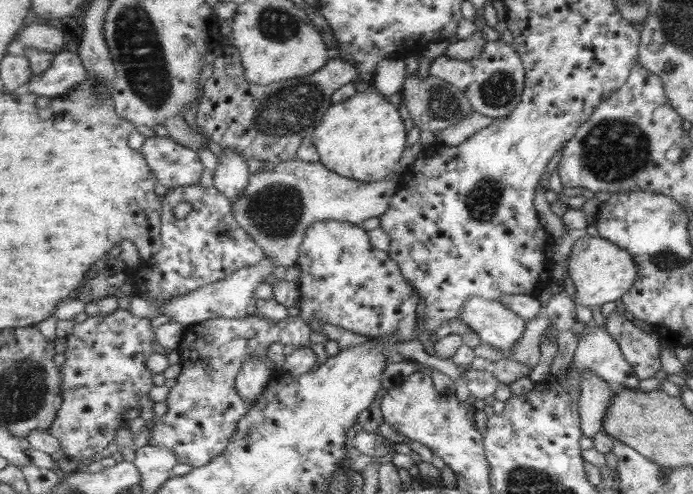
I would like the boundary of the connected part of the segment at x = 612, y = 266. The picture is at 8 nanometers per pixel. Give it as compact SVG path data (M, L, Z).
M587 236L577 240L569 256L569 264L570 276L578 289L578 294L573 297L574 301L577 305L587 307L615 303L616 300L623 299L640 278L640 267L633 253L601 236Z

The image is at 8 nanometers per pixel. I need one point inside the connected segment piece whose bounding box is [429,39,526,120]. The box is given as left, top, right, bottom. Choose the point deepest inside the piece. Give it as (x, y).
(495, 82)

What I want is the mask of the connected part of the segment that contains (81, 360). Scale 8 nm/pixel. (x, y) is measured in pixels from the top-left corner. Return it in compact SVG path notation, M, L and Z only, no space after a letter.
M119 308L107 316L91 316L84 322L74 324L72 333L66 338L65 362L62 371L62 409L59 410L49 432L61 442L61 451L68 461L85 458L89 460L109 444L117 440L117 430L128 427L133 420L143 416L141 398L149 400L151 390L155 388L153 372L147 368L147 360L157 352L156 329L151 320L133 315L128 309Z

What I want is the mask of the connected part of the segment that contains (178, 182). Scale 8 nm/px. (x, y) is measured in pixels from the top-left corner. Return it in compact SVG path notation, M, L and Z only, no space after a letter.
M171 136L149 137L140 150L167 189L199 184L201 176L205 174L205 164L201 162L199 152L179 144Z

